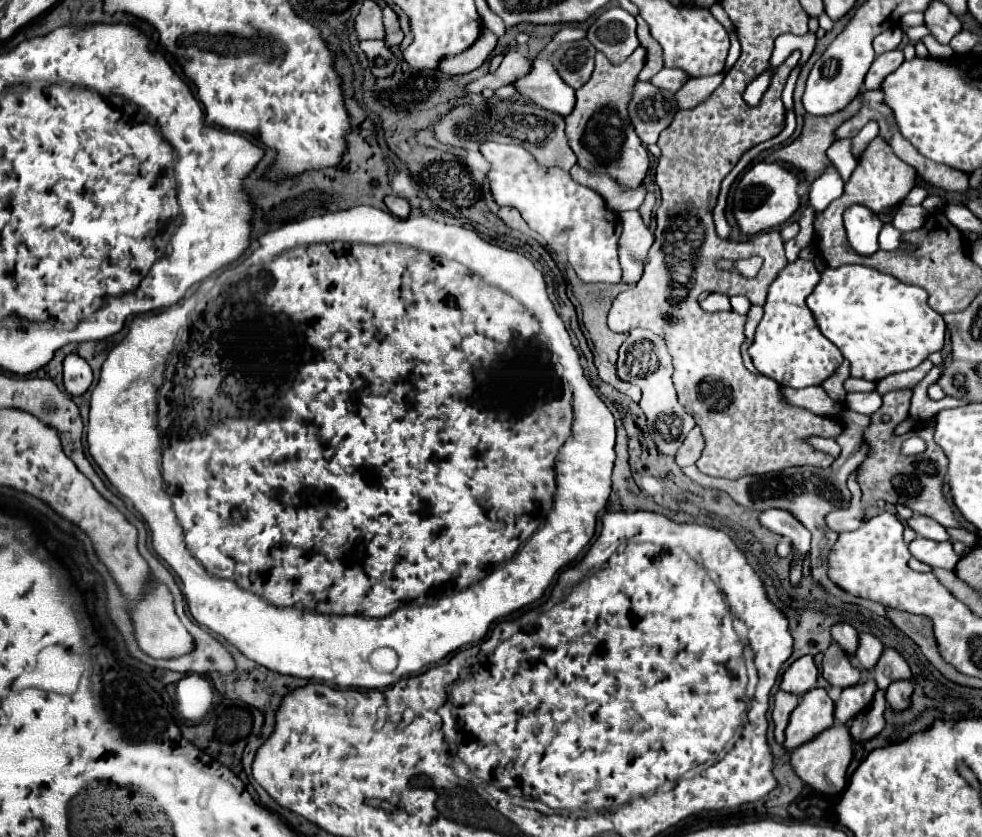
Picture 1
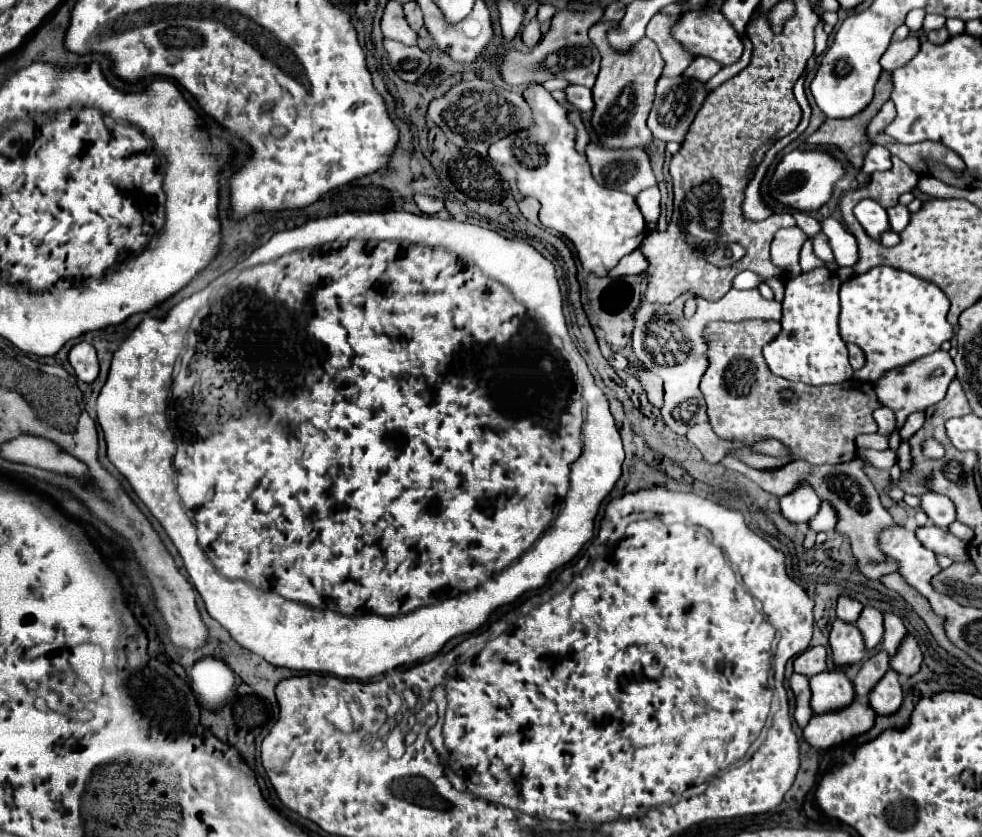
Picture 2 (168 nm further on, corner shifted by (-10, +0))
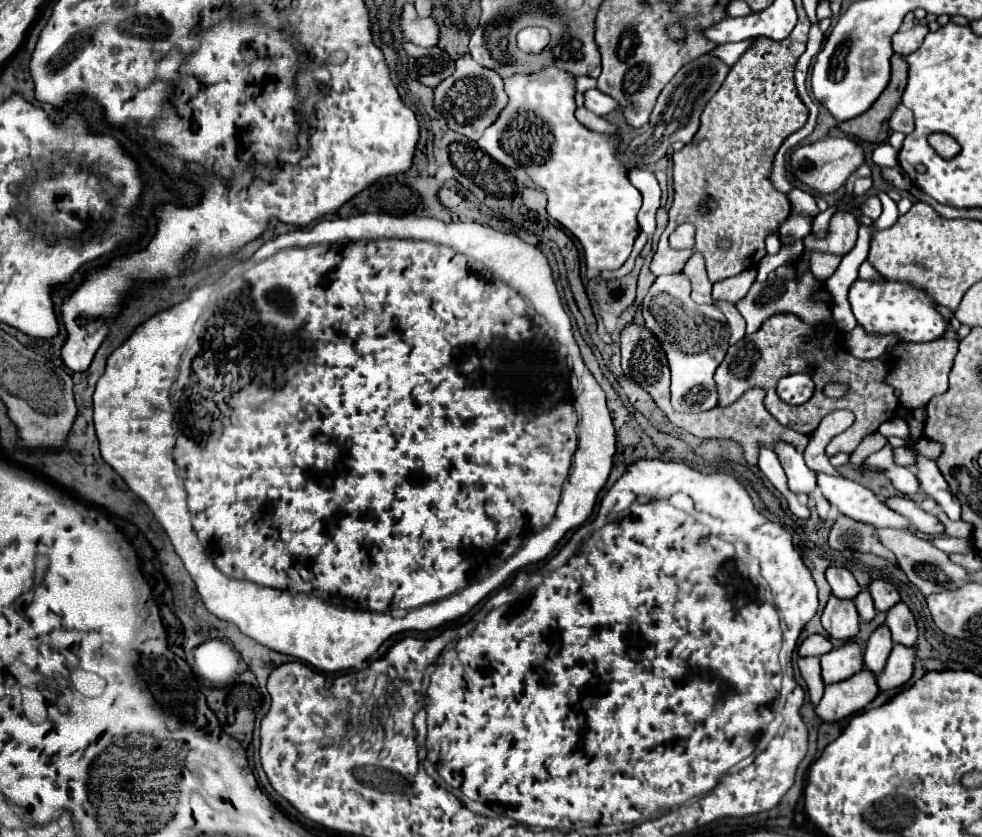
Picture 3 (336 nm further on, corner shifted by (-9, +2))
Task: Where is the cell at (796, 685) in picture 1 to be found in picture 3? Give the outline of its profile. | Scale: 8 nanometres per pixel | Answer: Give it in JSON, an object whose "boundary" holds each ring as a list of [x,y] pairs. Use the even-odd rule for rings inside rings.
{"boundary":[[[811,635],[807,637],[799,647],[799,657],[821,657],[823,653],[829,653],[833,649],[831,641],[823,635]]]}

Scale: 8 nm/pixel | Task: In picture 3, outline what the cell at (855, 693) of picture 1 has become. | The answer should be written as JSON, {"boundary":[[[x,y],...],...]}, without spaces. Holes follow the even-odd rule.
{"boundary":[[[883,625],[879,627],[871,639],[865,645],[865,653],[863,653],[863,665],[867,667],[867,671],[879,675],[887,663],[887,657],[893,649],[893,641],[891,641],[891,633],[889,629]]]}

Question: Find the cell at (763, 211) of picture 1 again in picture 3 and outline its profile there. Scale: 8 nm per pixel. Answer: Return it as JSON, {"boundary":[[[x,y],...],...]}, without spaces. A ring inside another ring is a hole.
{"boundary":[[[827,137],[811,145],[801,145],[791,155],[791,173],[795,181],[807,185],[819,195],[835,193],[859,165],[863,165],[863,149],[857,141],[847,137]]]}

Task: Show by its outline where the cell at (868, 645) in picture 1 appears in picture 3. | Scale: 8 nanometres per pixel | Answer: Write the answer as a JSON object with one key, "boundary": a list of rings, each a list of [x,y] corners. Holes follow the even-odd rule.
{"boundary":[[[863,589],[857,597],[855,597],[855,607],[857,607],[857,613],[861,617],[863,623],[869,623],[873,617],[875,617],[875,607],[873,607],[873,599],[869,595],[867,589]]]}

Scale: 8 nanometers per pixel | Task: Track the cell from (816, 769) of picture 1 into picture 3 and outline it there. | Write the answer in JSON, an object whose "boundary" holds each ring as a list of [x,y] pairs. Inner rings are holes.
{"boundary":[[[863,669],[837,685],[827,685],[821,703],[815,707],[815,713],[821,721],[835,723],[861,713],[877,697],[877,693],[879,689],[875,675]]]}

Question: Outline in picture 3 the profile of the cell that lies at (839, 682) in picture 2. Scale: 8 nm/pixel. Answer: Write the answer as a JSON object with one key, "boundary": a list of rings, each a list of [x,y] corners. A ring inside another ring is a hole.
{"boundary":[[[847,643],[821,657],[821,677],[825,685],[833,685],[863,671],[863,655],[857,643]]]}

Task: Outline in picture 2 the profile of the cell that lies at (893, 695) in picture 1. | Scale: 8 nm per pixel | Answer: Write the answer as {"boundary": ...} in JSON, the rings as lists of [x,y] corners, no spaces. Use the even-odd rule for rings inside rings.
{"boundary":[[[908,633],[900,641],[894,657],[890,659],[890,667],[894,671],[898,671],[900,675],[914,675],[920,669],[920,663],[922,663],[922,651],[920,651],[916,639]]]}

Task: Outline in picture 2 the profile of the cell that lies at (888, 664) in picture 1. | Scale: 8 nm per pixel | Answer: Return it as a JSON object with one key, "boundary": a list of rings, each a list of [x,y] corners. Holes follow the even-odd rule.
{"boundary":[[[884,613],[884,641],[882,647],[890,653],[896,651],[896,643],[900,643],[900,639],[906,635],[906,627],[902,625],[900,617],[894,613]]]}

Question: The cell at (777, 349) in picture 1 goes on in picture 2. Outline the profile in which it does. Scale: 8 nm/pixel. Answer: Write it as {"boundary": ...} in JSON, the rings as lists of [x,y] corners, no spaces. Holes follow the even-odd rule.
{"boundary":[[[818,267],[810,273],[786,283],[786,295],[782,301],[782,331],[764,347],[764,359],[770,371],[778,377],[800,381],[808,385],[844,383],[852,379],[852,367],[848,363],[848,349],[838,329],[840,291],[842,281],[826,267]]]}

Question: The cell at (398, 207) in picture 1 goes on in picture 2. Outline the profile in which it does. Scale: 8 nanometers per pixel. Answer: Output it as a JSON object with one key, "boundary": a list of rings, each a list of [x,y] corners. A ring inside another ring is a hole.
{"boundary":[[[414,195],[414,201],[420,207],[420,211],[428,213],[428,215],[434,215],[434,213],[444,209],[444,201],[436,199],[436,197],[430,197],[430,195]]]}

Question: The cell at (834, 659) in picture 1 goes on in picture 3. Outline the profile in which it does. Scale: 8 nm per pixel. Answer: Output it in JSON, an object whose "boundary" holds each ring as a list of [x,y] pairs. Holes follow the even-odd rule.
{"boundary":[[[831,595],[823,615],[821,623],[831,639],[839,641],[849,641],[857,635],[859,631],[859,615],[855,609],[853,601],[841,601]]]}

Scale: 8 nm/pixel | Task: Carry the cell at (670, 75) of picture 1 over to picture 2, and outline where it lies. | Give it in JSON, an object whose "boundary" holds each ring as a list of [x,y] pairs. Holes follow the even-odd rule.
{"boundary":[[[696,57],[694,63],[684,71],[684,75],[700,79],[700,81],[708,81],[712,79],[718,71],[722,69],[722,65],[710,57]]]}

